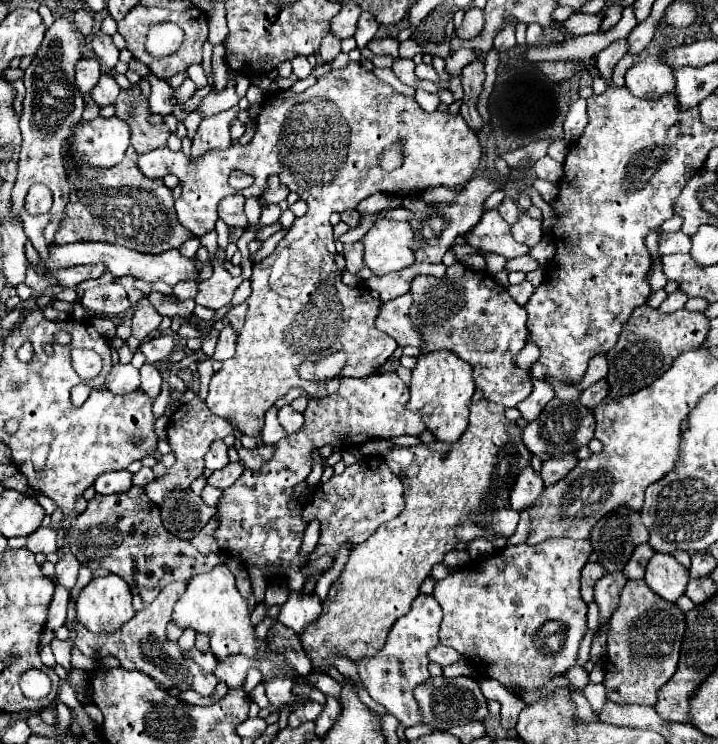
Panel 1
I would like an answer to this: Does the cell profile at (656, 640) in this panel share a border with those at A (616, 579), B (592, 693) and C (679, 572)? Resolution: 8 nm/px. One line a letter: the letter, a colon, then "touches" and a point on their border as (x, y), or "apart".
A: touches (618, 601)
B: touches (605, 691)
C: touches (657, 592)

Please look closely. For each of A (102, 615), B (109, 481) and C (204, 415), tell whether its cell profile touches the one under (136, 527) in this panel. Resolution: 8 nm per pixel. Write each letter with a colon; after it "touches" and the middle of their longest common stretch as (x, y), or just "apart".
A: touches (129, 588)
B: touches (115, 493)
C: touches (150, 499)

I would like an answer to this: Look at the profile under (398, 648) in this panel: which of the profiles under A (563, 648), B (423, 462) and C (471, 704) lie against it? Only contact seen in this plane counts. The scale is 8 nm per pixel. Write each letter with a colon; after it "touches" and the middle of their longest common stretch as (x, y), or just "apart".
A: touches (442, 616)
B: touches (389, 630)
C: touches (416, 699)

